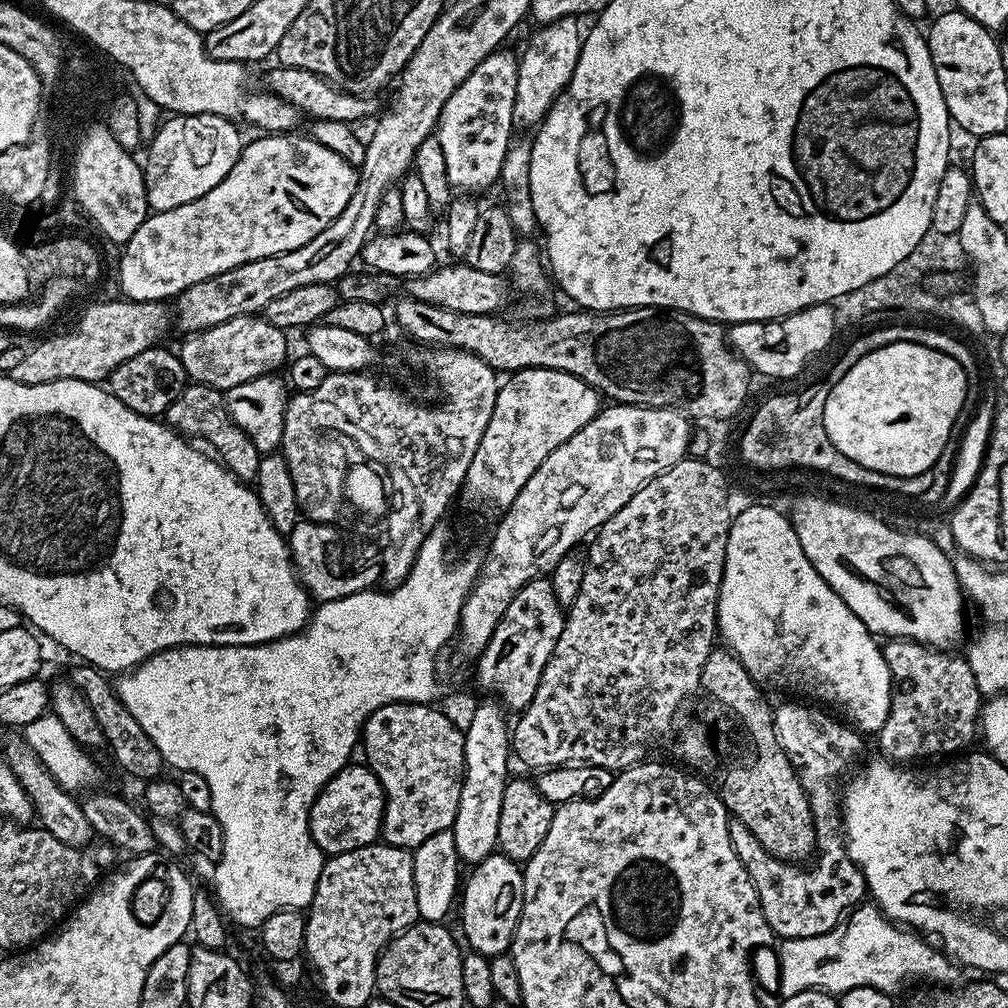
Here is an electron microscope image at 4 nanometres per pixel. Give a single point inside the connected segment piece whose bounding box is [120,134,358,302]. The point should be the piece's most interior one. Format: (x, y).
(283, 190)

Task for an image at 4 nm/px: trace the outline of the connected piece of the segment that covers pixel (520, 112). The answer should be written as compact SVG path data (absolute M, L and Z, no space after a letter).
M563 16L549 24L540 24L537 32L529 38L524 53L519 53L518 90L514 94L512 115L513 125L517 129L535 129L567 88L580 57L582 28L580 32L579 23L581 21L575 16Z

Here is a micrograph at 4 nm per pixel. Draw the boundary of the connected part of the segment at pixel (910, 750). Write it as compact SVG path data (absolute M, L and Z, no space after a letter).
M892 638L883 645L884 661L892 675L892 701L886 722L878 733L881 757L897 765L911 765L911 760L924 760L927 756L952 756L963 753L968 743L978 736L978 721L982 707L982 693L975 684L974 674L963 655L947 656L944 650L917 644L914 640Z

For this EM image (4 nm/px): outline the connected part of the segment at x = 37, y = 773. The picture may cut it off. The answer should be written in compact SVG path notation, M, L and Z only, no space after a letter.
M8 740L4 744L3 763L10 766L14 778L22 786L32 804L32 810L39 827L45 828L58 842L62 842L71 848L83 848L93 839L94 833L90 822L86 822L86 814L80 808L80 800L73 793L65 790L59 782L46 770L46 766L40 760L39 751L32 748L24 740Z

